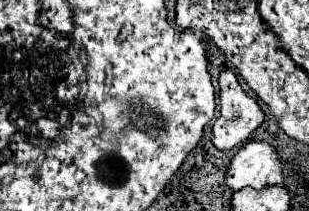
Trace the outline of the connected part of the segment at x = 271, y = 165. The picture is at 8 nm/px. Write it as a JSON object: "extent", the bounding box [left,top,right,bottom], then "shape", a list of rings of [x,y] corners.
{"extent":[226,140,284,190],"shape":[[[260,140],[246,142],[232,158],[226,170],[226,184],[232,190],[240,190],[246,186],[262,188],[266,184],[282,184],[282,182],[284,182],[282,158],[268,142]]]}

